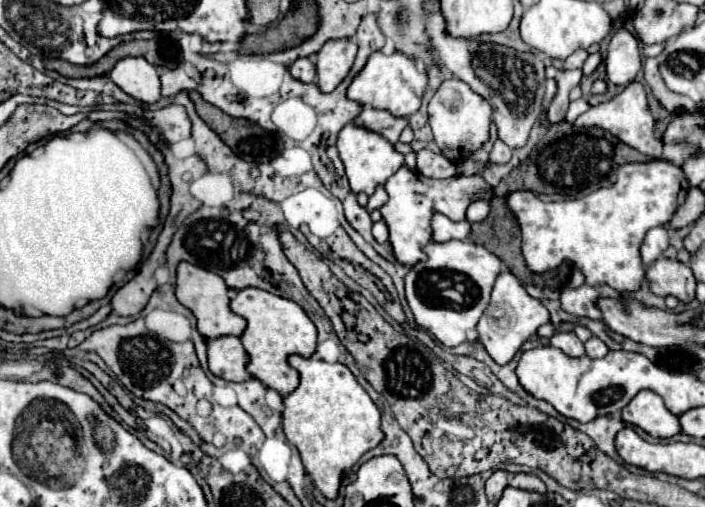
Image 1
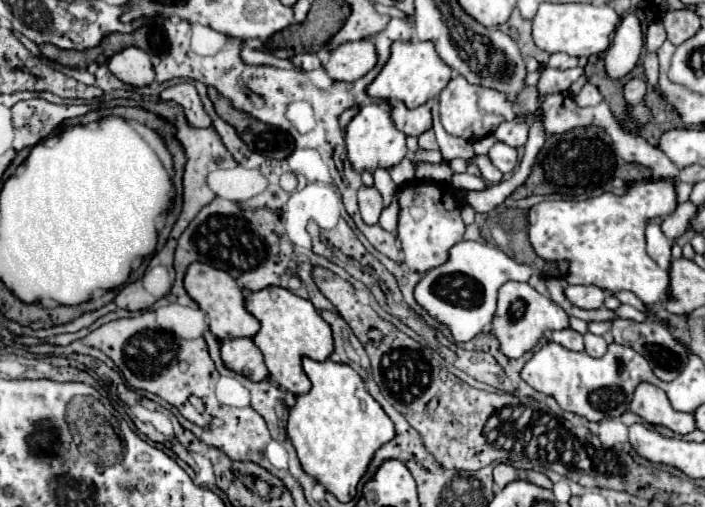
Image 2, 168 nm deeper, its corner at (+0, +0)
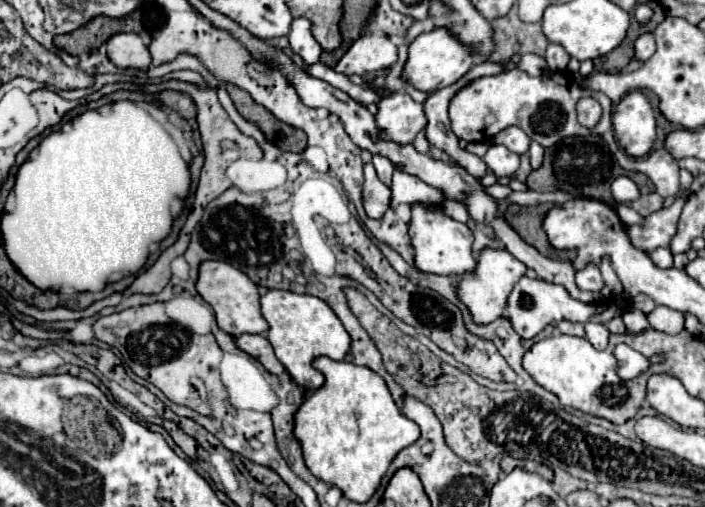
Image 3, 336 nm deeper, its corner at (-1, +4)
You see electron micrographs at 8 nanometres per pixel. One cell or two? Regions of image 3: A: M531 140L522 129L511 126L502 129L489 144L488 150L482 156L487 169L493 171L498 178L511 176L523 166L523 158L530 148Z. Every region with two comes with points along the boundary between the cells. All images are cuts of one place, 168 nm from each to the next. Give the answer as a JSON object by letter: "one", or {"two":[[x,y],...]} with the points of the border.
{"A":{"two":[[492,143],[503,144],[523,157]]}}

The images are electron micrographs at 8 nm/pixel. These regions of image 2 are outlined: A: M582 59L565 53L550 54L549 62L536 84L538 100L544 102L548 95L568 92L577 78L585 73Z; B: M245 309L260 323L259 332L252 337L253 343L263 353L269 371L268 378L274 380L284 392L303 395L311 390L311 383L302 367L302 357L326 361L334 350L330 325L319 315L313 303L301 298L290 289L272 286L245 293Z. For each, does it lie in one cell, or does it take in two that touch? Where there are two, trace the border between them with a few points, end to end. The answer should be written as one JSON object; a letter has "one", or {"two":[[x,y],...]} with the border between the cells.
{"A":{"two":[[581,64],[563,69],[546,66]]},"B":"one"}

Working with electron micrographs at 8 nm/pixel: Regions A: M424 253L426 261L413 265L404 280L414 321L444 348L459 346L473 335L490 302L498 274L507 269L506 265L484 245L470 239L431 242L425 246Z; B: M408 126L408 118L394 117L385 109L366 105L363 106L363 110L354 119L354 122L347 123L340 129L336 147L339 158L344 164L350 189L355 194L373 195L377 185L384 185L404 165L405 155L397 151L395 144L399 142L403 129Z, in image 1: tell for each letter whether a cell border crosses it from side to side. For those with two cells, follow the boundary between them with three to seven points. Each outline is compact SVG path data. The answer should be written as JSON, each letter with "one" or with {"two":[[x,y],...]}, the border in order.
{"A":"one","B":{"two":[[354,122],[375,130],[394,144]]}}

